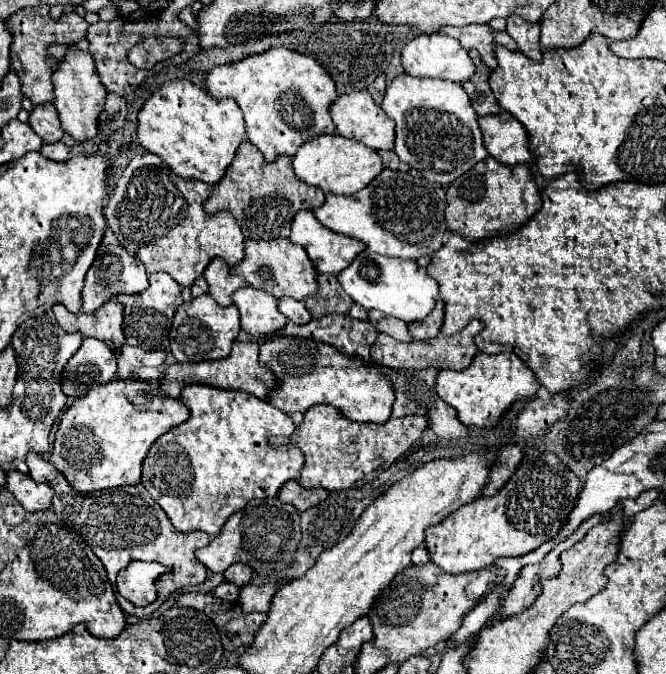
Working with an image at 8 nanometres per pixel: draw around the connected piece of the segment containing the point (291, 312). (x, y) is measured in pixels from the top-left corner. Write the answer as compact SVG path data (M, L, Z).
M280 298L278 308L286 318L294 320L296 324L306 324L312 318L310 312L306 310L306 306L300 300L294 300L294 298Z

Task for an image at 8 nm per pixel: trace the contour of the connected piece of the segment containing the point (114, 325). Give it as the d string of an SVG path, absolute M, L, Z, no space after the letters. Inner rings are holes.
M108 300L94 314L86 314L86 312L72 314L64 304L54 304L52 312L54 312L58 324L66 332L80 330L84 336L98 338L114 350L124 344L122 304L116 302L116 300Z

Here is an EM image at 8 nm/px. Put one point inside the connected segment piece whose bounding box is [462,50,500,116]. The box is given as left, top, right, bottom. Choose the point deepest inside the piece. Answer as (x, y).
(481, 95)

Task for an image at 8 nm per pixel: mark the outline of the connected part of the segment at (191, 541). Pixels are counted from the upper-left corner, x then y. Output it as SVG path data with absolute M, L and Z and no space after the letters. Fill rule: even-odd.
M28 454L26 456L26 466L30 470L30 476L36 482L46 482L54 488L54 498L52 498L52 510L62 516L62 520L76 530L84 542L94 550L94 554L102 560L108 578L116 590L116 576L122 568L130 564L130 560L154 560L170 568L168 574L164 574L156 586L158 586L158 596L152 604L148 606L134 606L130 600L124 600L124 596L116 590L116 600L120 608L130 614L130 616L148 616L152 614L172 590L180 590L186 586L202 584L206 580L206 566L196 560L194 552L210 542L210 536L202 530L192 530L192 532L180 532L170 524L170 518L166 512L160 508L160 504L146 492L142 484L134 486L122 486L122 488L110 488L110 490L98 490L98 492L88 492L80 494L74 492L66 478L52 468L50 462L46 462L38 454Z

